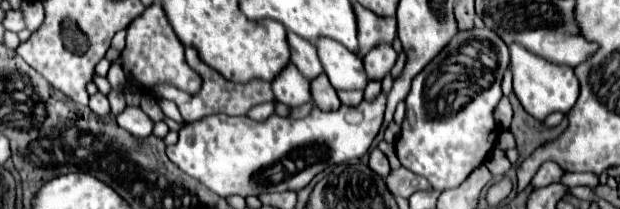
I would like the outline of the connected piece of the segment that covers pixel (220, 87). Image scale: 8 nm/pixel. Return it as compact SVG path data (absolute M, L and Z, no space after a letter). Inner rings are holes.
M186 47L186 61L188 65L202 77L202 87L198 93L184 93L172 85L154 85L150 89L150 95L154 99L168 99L172 103L178 105L180 109L180 115L186 123L192 123L192 121L198 121L206 115L212 115L212 113L226 113L226 115L248 115L248 111L252 109L252 105L260 105L260 103L268 103L268 101L274 101L274 93L270 89L270 83L266 81L254 81L254 83L248 83L248 85L238 85L238 83L232 83L232 81L226 81L222 75L218 75L214 69L206 67L200 59L198 59L198 53L190 47Z

